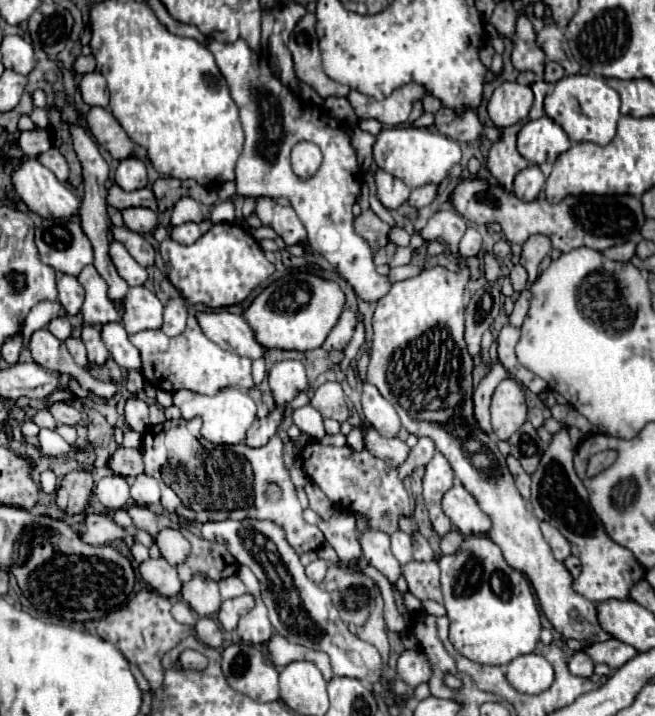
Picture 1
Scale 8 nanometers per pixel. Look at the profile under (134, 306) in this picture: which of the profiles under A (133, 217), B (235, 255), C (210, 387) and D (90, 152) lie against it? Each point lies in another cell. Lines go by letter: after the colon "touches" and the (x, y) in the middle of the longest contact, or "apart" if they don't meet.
A: apart
B: touches (162, 317)
C: touches (144, 330)
D: touches (123, 300)

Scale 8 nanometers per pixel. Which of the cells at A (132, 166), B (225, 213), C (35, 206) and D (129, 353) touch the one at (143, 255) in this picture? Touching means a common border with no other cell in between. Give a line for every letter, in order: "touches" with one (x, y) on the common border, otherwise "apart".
A: apart
B: apart
C: apart
D: apart

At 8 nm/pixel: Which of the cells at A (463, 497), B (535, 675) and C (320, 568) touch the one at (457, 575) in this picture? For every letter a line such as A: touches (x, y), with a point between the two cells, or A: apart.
A: touches (474, 534)
B: touches (517, 657)
C: apart

